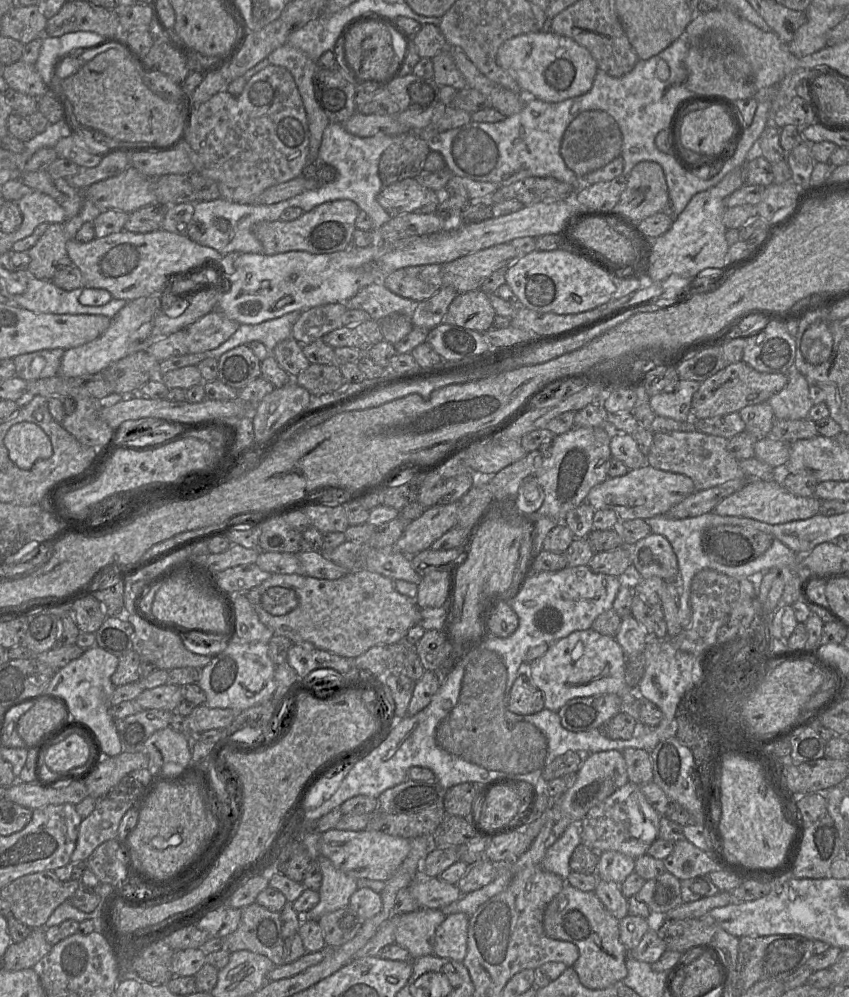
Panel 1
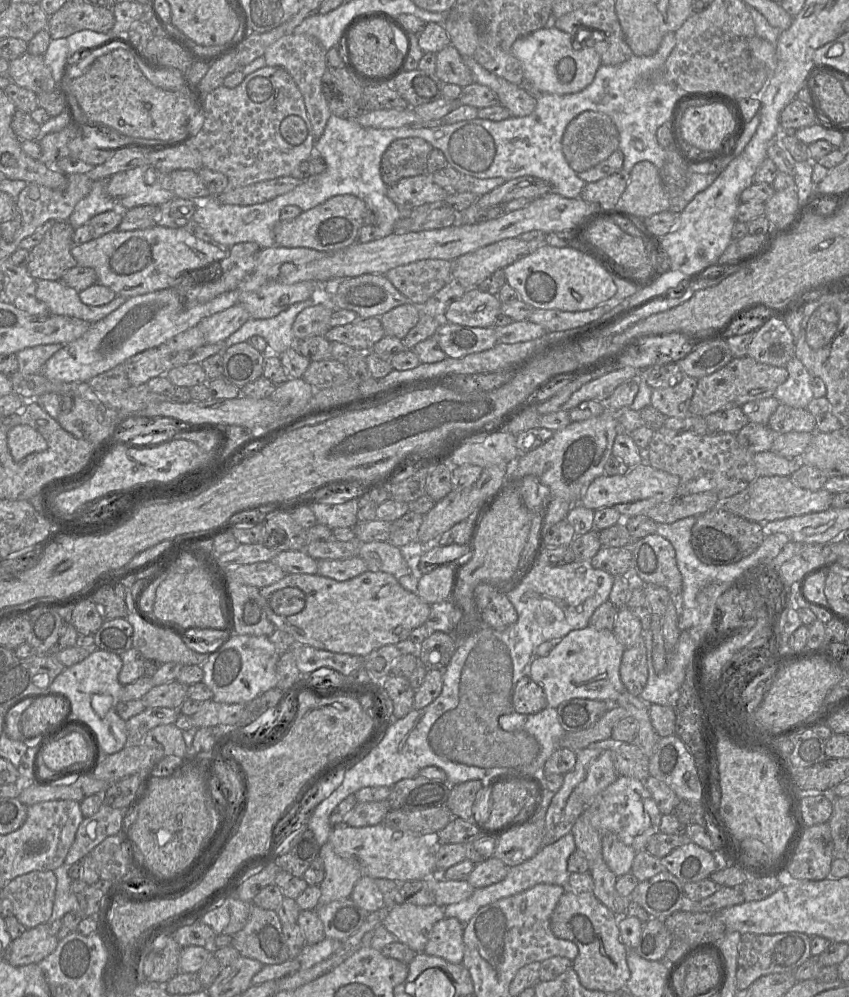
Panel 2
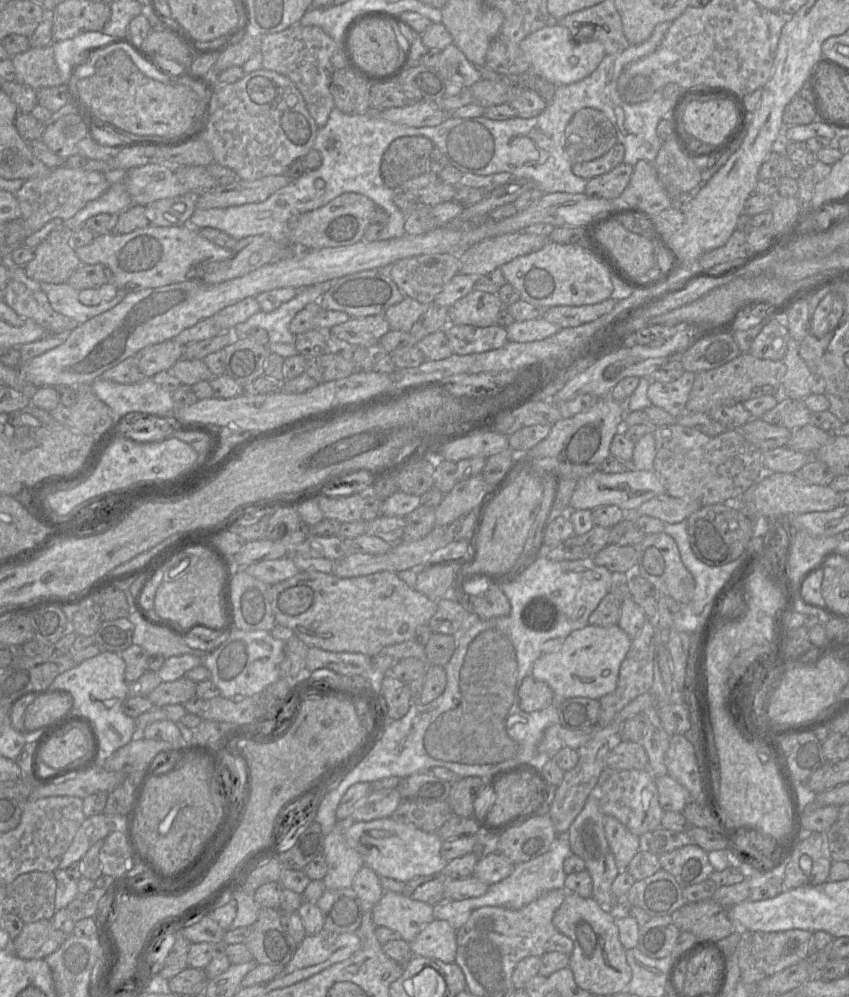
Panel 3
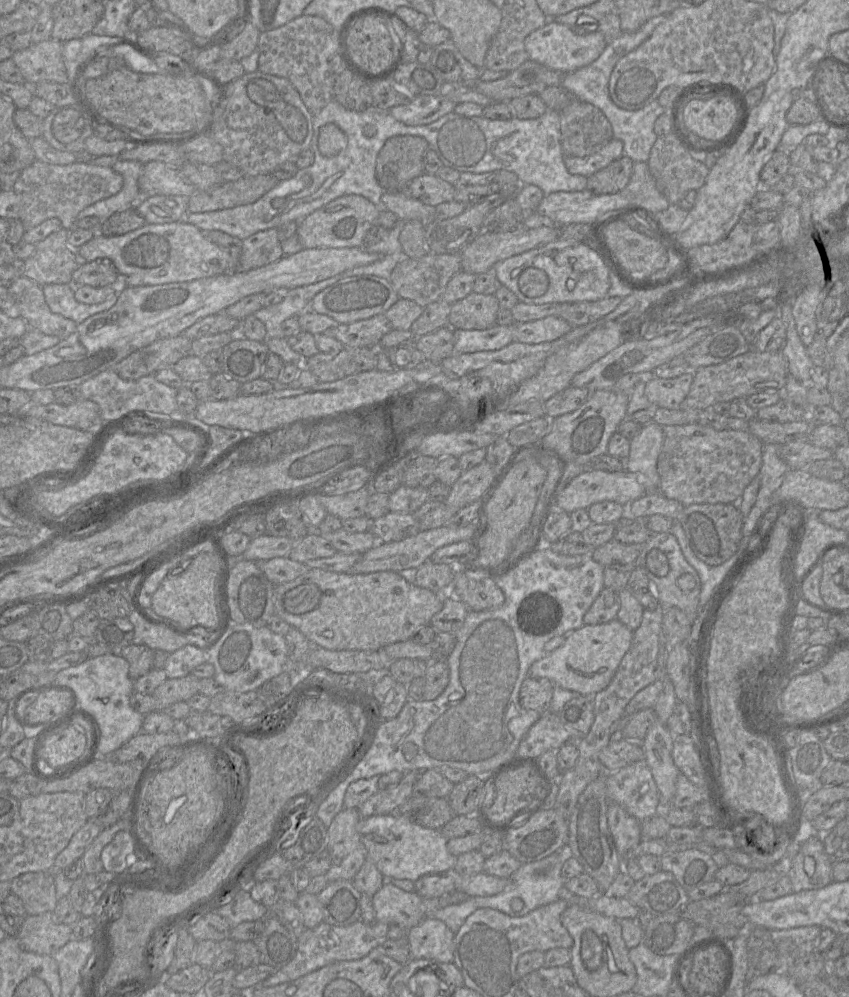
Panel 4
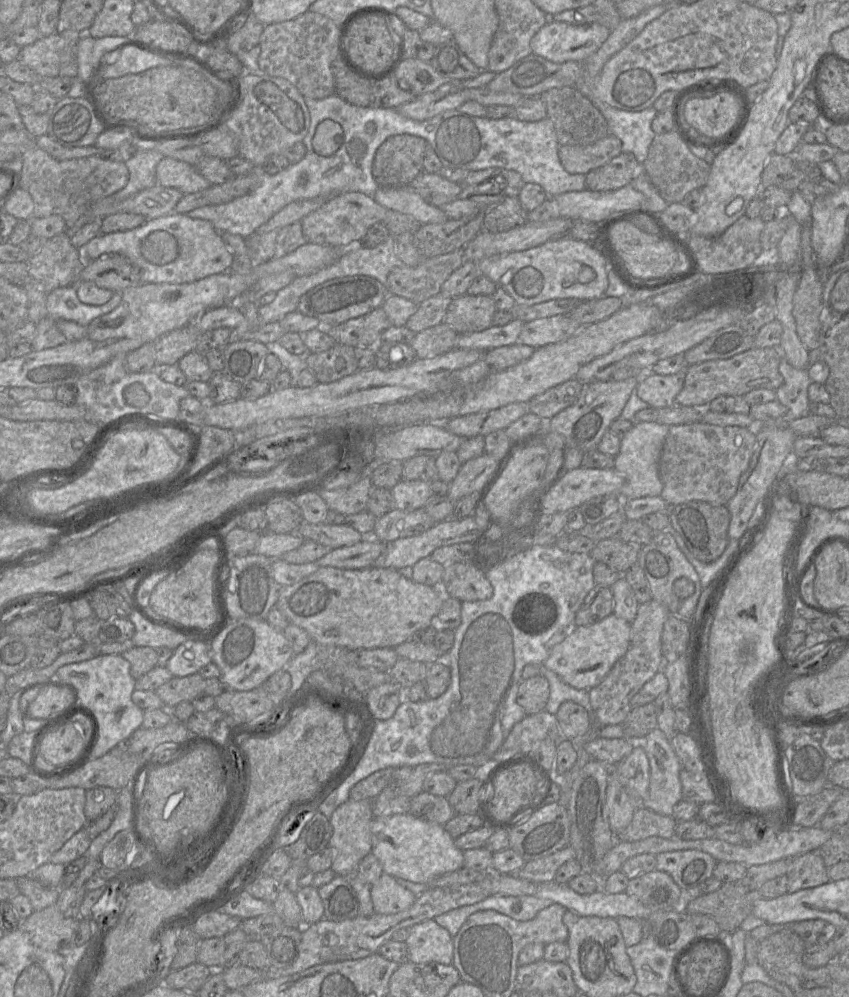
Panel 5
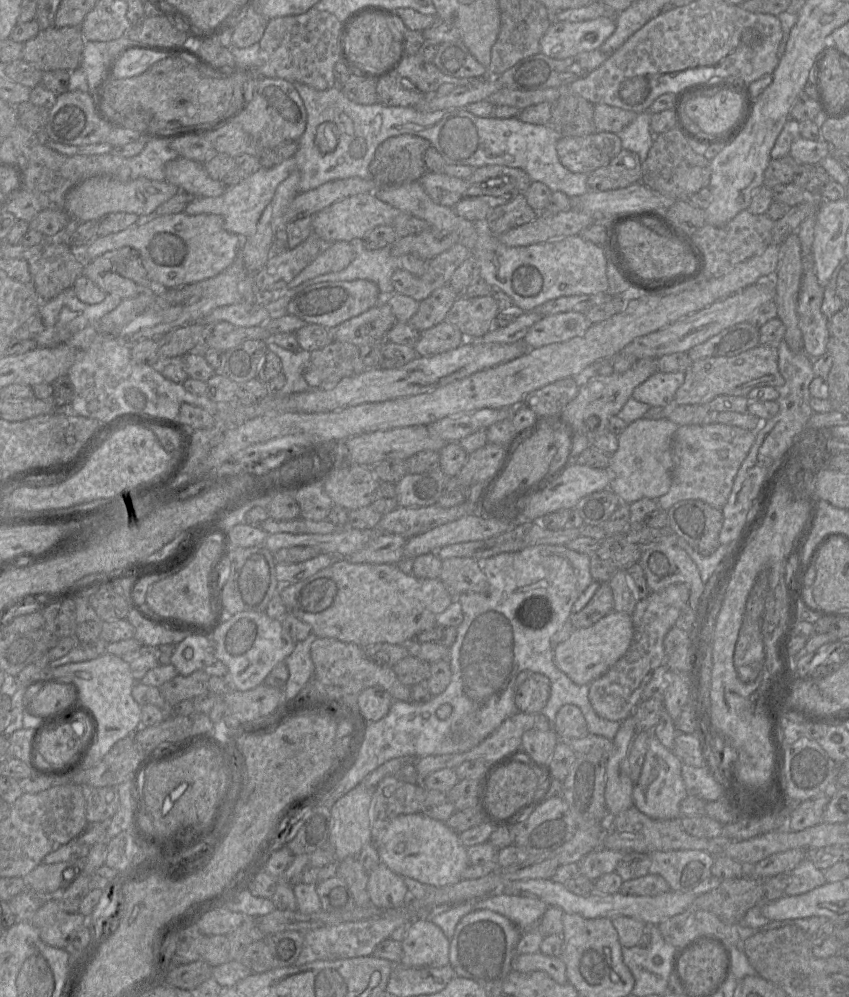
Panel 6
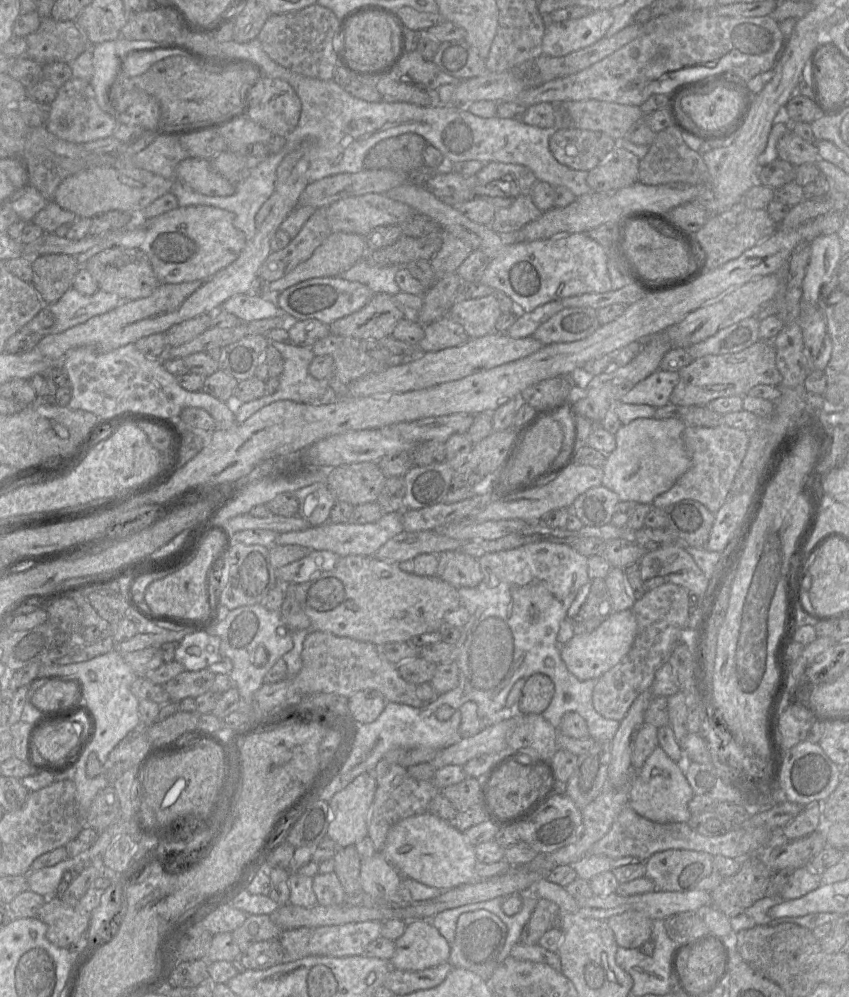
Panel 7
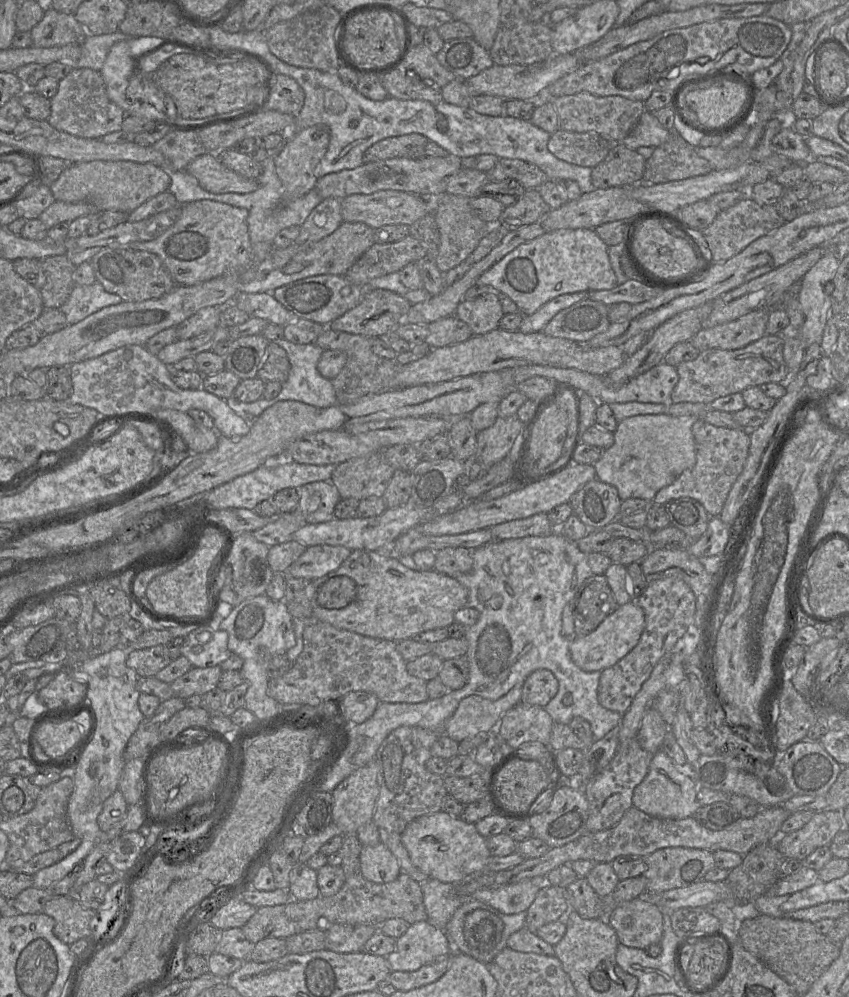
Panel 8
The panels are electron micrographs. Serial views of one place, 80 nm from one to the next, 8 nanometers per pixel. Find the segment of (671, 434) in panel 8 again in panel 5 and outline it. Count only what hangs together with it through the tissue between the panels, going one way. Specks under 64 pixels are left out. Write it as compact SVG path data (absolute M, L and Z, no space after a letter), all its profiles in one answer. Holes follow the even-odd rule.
M657 421L638 422L621 438L620 451L614 457L614 470L624 478L619 491L623 500L660 496L663 484L659 477L659 459L669 427Z

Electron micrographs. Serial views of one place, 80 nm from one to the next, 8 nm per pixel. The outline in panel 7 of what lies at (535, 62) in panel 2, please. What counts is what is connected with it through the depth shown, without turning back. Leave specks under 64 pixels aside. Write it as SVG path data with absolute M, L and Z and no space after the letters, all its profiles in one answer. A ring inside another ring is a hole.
M593 10L588 15L546 27L542 40L542 54L561 57L602 39L613 23L611 10Z

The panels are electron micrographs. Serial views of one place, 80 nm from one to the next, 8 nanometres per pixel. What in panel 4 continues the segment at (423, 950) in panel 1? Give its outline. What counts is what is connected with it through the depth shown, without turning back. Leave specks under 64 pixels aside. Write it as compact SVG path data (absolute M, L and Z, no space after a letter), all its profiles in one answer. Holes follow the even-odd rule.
M385 881L372 896L376 921L397 925L405 930L419 924L424 918L424 905L417 892L406 892Z

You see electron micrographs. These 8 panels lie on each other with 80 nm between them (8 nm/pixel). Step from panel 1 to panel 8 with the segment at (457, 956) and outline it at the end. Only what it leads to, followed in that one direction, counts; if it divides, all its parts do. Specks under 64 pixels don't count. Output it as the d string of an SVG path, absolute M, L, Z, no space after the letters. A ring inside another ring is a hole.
M428 921L411 924L407 931L396 939L395 949L386 956L391 971L416 971L422 966L443 955L452 955L453 946L445 931L431 925Z

